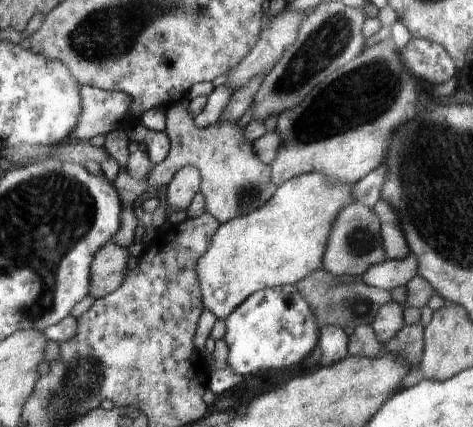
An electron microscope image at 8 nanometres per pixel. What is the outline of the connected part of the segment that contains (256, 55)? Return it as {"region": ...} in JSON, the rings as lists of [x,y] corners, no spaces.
{"region":[[[283,10],[275,14],[266,30],[262,30],[261,40],[250,50],[250,54],[229,70],[226,86],[240,88],[254,76],[269,73],[284,54],[284,50],[294,44],[298,26],[304,18],[296,10]]]}

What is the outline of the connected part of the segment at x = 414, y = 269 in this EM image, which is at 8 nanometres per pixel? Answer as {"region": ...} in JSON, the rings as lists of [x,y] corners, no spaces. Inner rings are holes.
{"region":[[[411,253],[409,257],[400,260],[385,259],[370,266],[360,280],[369,287],[391,291],[393,288],[407,285],[416,275],[418,275],[418,260]]]}

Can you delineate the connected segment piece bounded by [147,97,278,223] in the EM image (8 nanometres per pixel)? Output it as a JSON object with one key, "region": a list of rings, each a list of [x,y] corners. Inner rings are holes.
{"region":[[[189,99],[165,108],[166,128],[171,147],[164,162],[155,164],[147,176],[150,190],[167,186],[174,174],[184,166],[194,166],[200,172],[202,184],[200,193],[206,204],[205,212],[212,214],[219,223],[232,221],[237,216],[246,216],[264,206],[278,186],[270,182],[270,168],[254,152],[250,142],[244,136],[242,127],[237,122],[217,121],[206,128],[198,128],[194,117],[189,112]]]}

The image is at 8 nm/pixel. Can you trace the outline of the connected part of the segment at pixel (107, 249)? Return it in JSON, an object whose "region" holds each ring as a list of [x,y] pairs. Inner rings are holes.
{"region":[[[107,244],[94,254],[92,272],[90,273],[90,296],[99,299],[106,297],[122,286],[126,280],[126,258],[128,247]]]}

